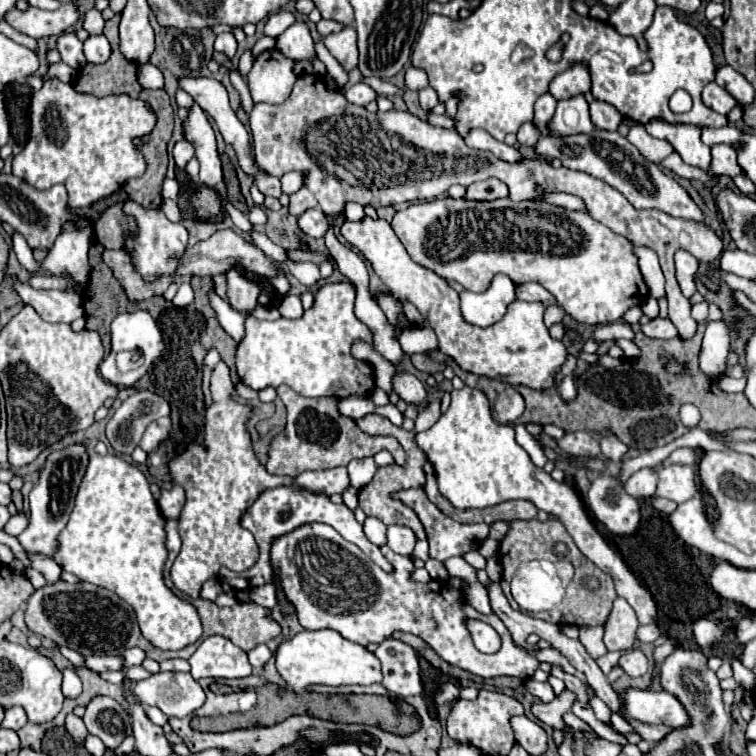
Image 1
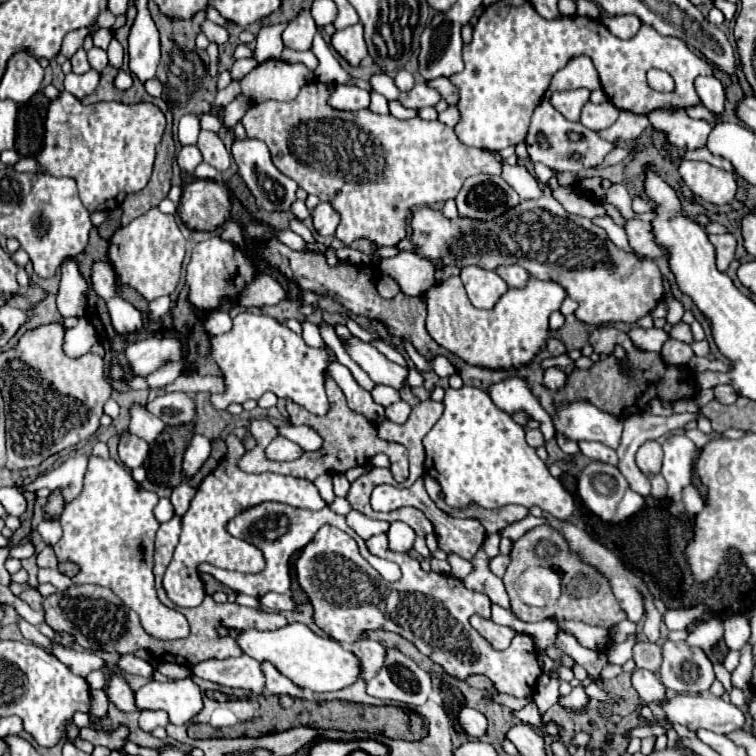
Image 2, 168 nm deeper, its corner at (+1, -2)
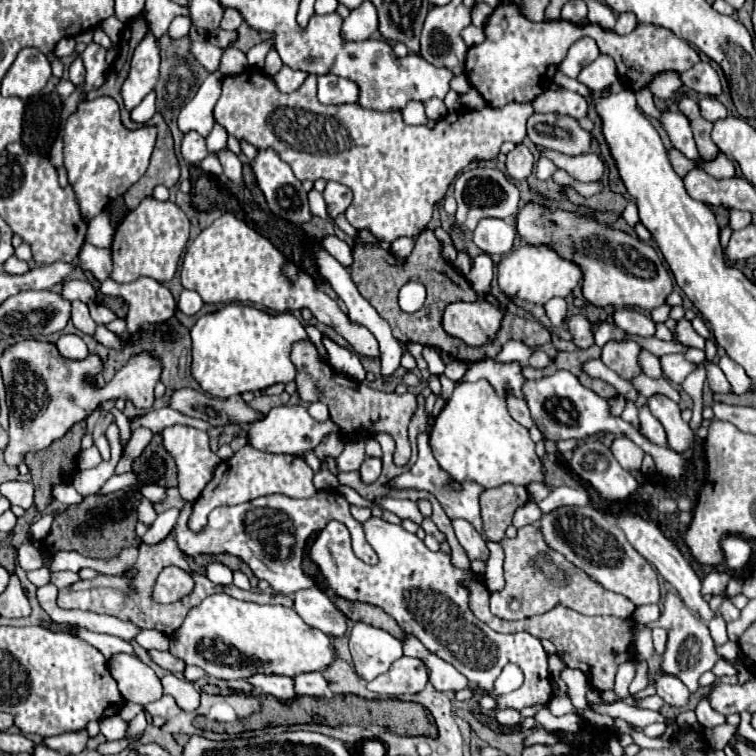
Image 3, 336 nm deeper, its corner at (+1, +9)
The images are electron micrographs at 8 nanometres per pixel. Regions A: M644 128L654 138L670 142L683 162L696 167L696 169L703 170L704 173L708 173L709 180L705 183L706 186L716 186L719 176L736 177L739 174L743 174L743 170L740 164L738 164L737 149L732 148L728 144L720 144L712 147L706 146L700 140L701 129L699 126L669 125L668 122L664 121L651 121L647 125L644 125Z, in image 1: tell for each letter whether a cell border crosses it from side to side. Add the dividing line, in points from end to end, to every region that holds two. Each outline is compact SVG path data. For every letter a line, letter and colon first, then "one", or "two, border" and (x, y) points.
A: two, border (711, 147), (710, 170), (718, 177)

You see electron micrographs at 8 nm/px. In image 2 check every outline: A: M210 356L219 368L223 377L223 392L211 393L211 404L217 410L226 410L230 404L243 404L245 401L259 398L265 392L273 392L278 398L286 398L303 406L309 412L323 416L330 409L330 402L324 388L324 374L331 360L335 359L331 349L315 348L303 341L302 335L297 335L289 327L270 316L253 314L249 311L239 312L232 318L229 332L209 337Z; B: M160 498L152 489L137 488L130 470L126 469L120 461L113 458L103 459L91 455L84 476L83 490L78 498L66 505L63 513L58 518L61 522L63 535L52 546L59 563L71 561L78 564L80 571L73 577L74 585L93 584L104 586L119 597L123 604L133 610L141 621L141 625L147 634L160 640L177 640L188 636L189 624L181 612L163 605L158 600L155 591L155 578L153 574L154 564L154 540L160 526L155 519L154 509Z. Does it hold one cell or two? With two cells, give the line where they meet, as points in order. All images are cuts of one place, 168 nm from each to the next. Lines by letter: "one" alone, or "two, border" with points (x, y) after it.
A: one
B: one

